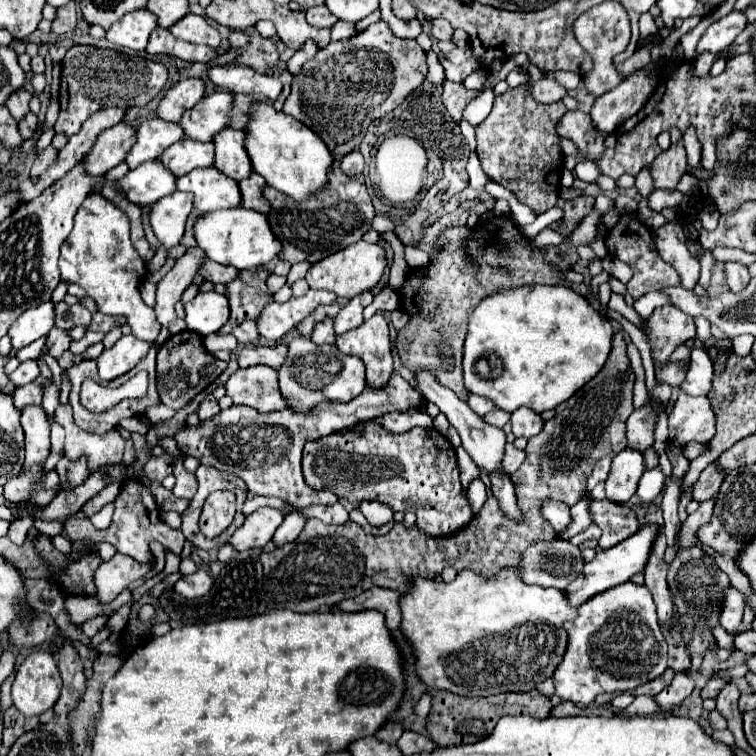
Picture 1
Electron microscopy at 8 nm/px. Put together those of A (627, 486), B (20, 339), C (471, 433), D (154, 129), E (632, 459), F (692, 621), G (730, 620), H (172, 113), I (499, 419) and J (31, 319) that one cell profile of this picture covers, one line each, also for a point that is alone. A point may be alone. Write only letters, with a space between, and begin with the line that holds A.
A E
B J
C
D
F
G
H
I

